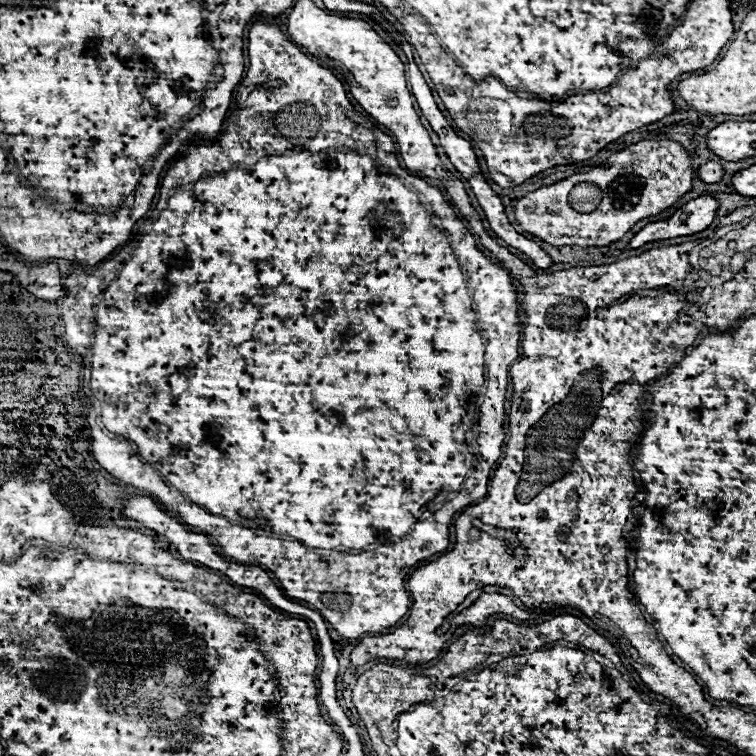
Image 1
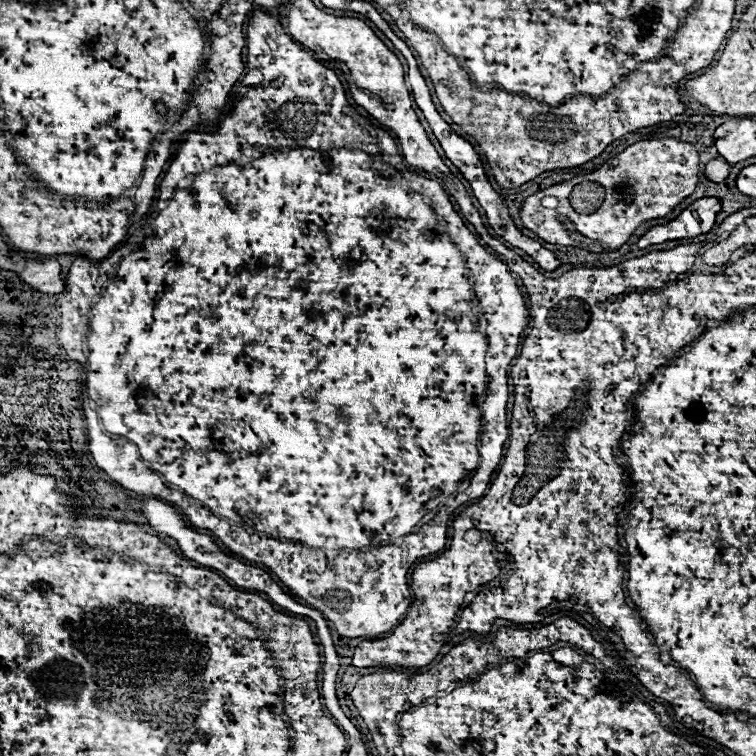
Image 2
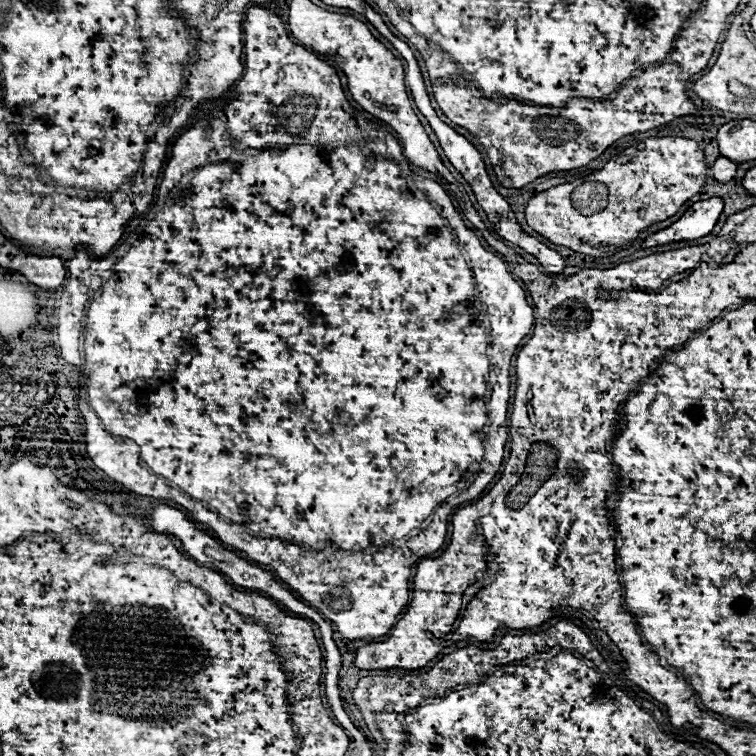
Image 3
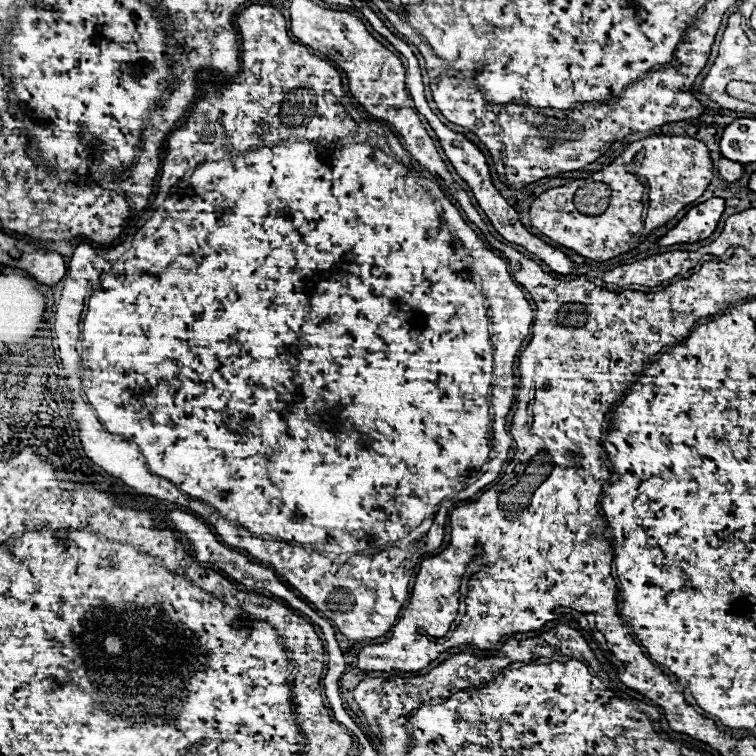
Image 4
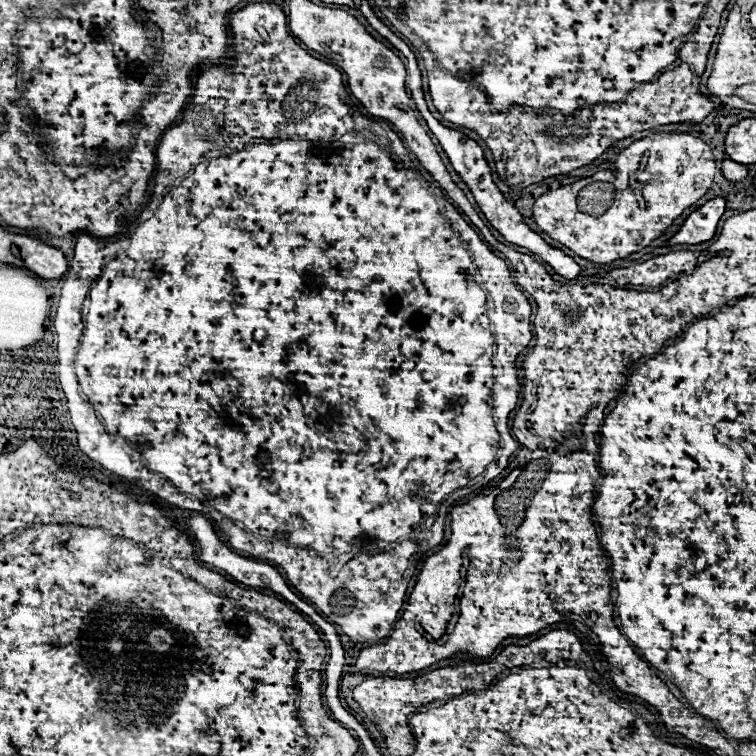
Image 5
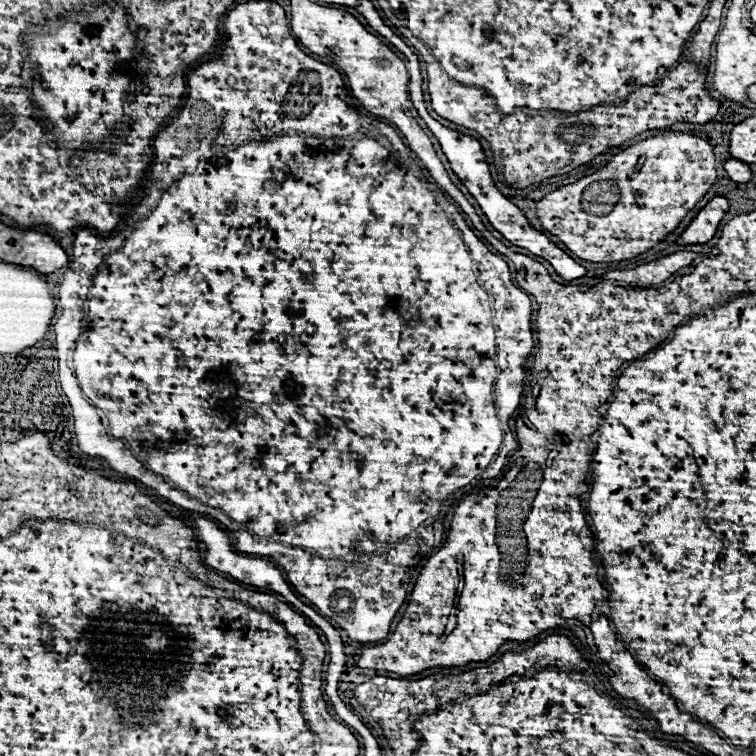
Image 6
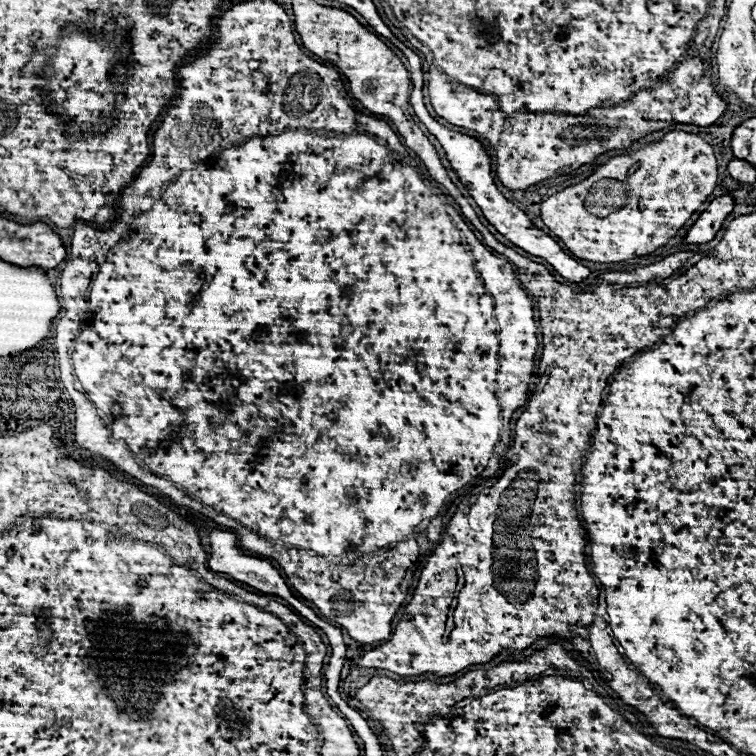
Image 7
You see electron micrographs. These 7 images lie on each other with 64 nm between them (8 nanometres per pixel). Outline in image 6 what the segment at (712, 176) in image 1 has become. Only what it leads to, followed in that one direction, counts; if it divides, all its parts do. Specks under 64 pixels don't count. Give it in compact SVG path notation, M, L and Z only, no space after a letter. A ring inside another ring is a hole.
M730 158L730 160L724 162L724 170L726 170L728 178L734 180L734 182L748 182L752 178L750 166L744 164L744 162L740 162L740 160L734 160L734 158Z

